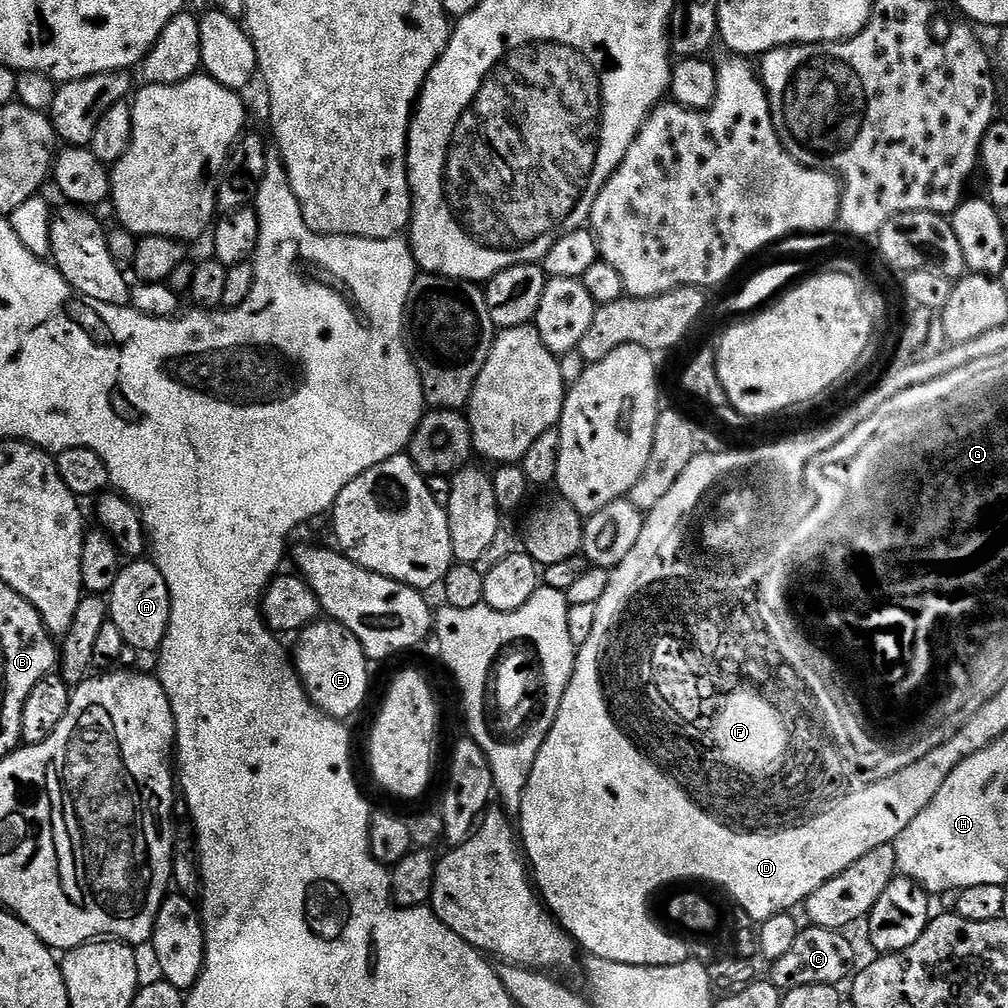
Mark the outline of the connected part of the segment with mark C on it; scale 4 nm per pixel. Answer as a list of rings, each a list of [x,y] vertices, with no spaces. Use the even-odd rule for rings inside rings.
[[[801,927],[798,939],[792,944],[788,953],[771,961],[770,979],[774,987],[785,993],[802,986],[843,985],[843,980],[847,981],[857,967],[856,952],[852,949],[851,942],[844,936],[847,935],[835,928]]]

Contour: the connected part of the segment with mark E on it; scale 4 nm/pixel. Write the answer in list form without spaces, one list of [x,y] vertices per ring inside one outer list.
[[[321,618],[309,624],[295,637],[294,667],[308,696],[327,716],[348,718],[368,700],[368,667],[370,661],[362,642],[354,638],[346,626],[331,618]]]

